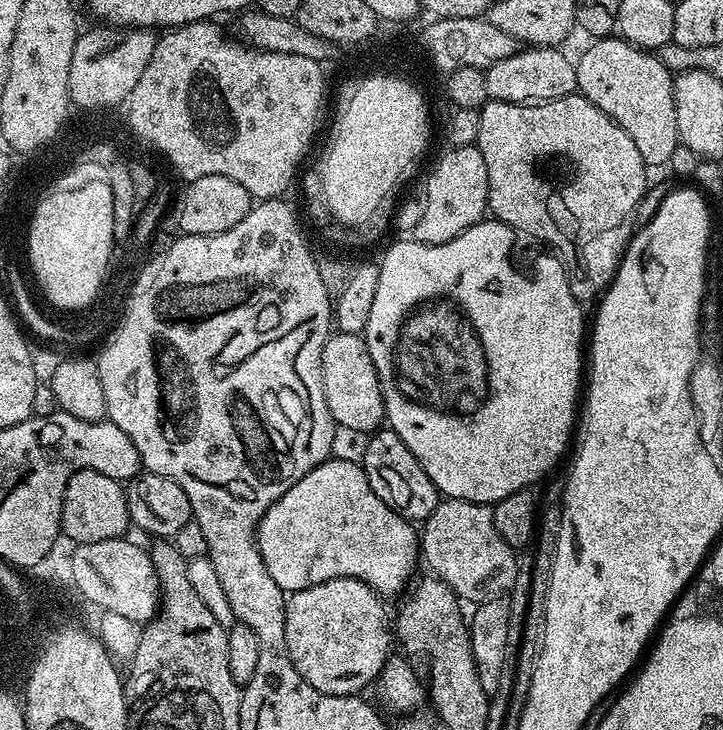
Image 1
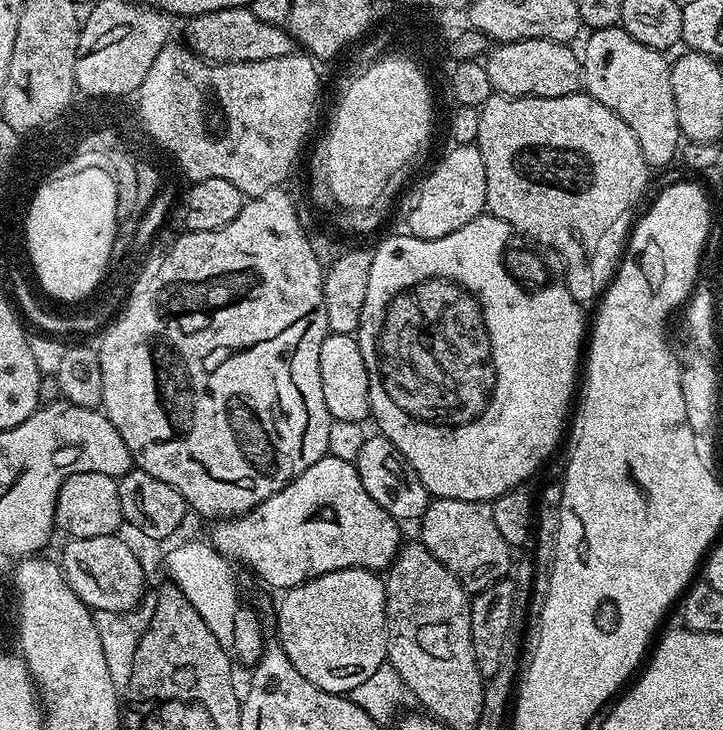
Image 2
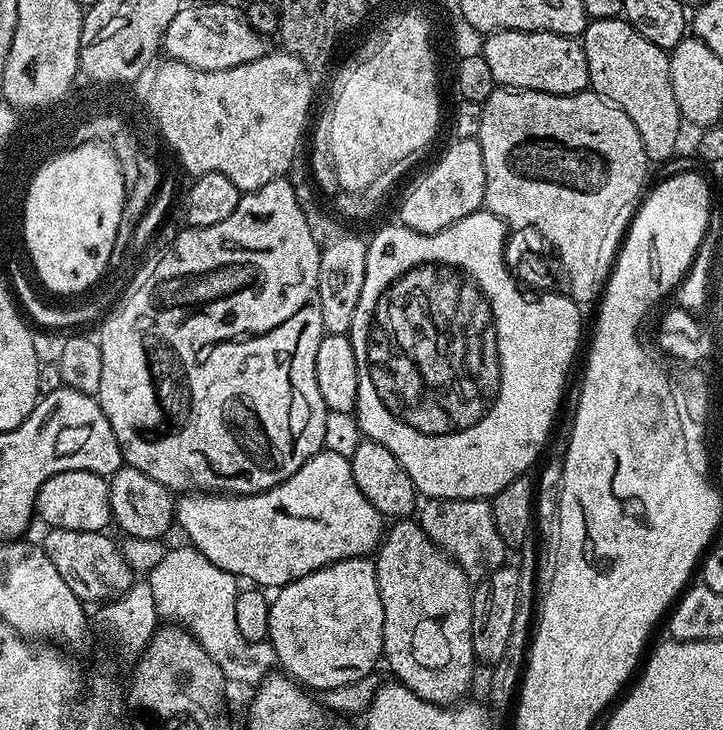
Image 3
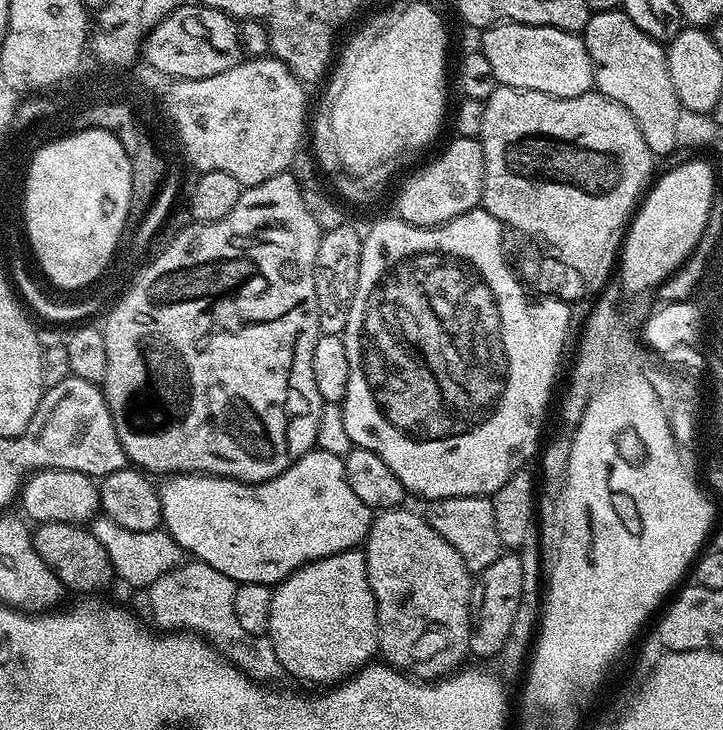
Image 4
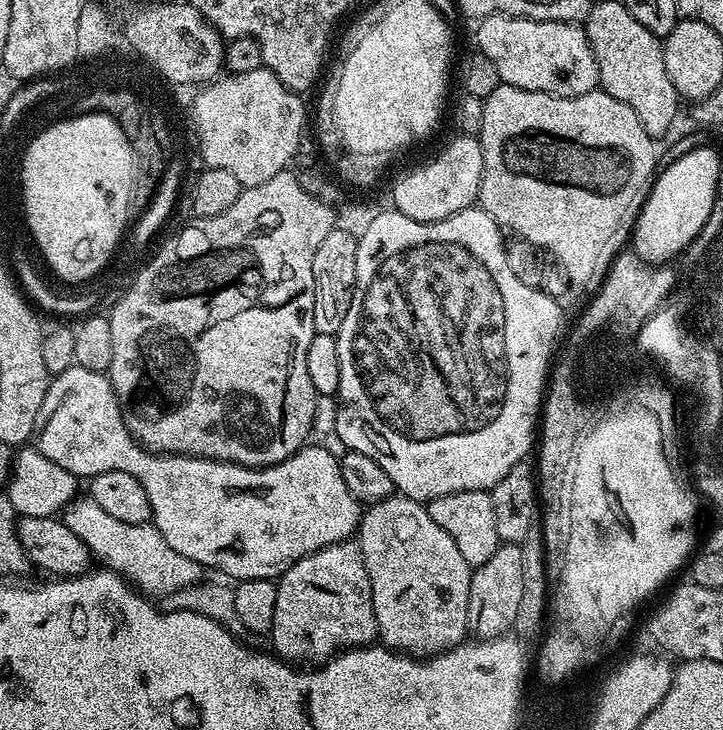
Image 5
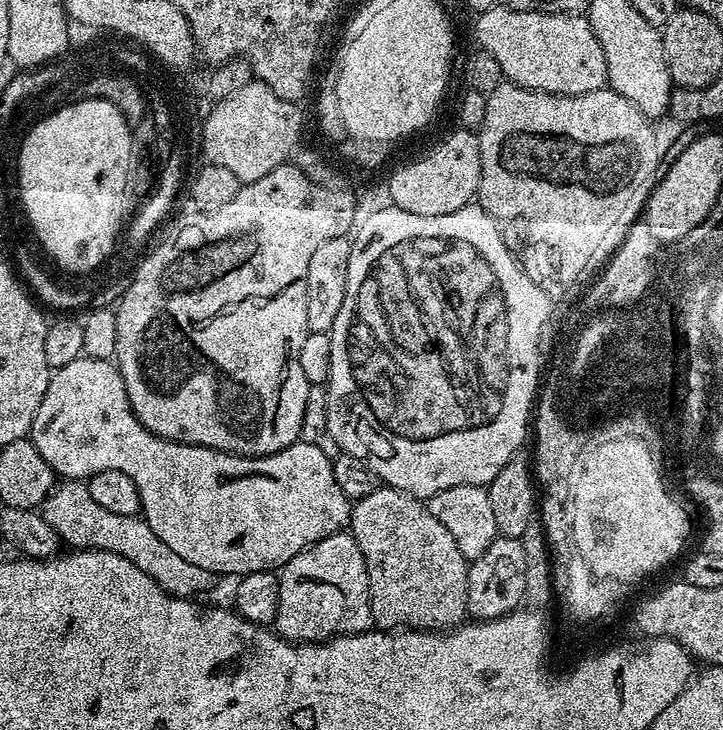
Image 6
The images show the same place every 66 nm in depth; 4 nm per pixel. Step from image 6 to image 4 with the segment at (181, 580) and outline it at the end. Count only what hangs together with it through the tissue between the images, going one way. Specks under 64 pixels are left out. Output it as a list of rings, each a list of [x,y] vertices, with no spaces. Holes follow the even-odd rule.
[[[100,514],[91,521],[90,531],[94,538],[98,538],[98,542],[102,542],[112,563],[115,579],[125,580],[132,588],[147,590],[163,575],[174,571],[182,564],[182,550],[178,542],[174,542],[172,535],[163,527],[154,530],[126,530],[126,526],[118,526],[118,522]]]

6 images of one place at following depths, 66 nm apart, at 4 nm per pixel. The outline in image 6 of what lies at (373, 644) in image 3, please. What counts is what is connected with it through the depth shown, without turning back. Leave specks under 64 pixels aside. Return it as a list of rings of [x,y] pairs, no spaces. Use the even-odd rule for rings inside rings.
[[[335,532],[322,542],[303,548],[278,572],[278,614],[274,631],[283,640],[314,644],[331,640],[334,636],[357,636],[373,627],[370,606],[370,582],[367,581],[366,560],[351,532]]]

